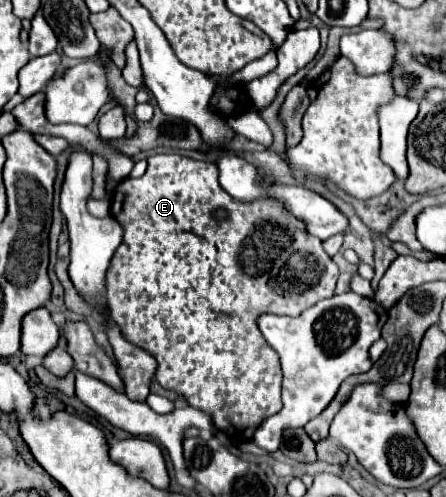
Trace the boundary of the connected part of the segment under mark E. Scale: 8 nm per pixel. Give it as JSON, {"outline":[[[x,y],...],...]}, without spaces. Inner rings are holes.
{"outline":[[[169,153],[169,155],[153,155],[153,157],[149,157],[149,159],[147,159],[147,163],[149,163],[149,165],[147,165],[147,171],[145,171],[145,175],[143,175],[143,177],[139,177],[139,179],[125,179],[125,181],[121,181],[121,183],[119,183],[119,189],[115,189],[115,193],[113,193],[113,203],[111,203],[111,215],[113,215],[113,217],[115,217],[115,219],[117,219],[117,221],[119,221],[119,223],[121,223],[121,225],[123,225],[123,229],[125,229],[125,235],[123,235],[123,243],[121,243],[121,247],[119,247],[119,249],[117,249],[117,251],[115,251],[115,255],[113,255],[113,259],[111,259],[111,265],[109,265],[109,271],[107,271],[107,279],[105,279],[105,295],[107,295],[107,305],[109,305],[109,313],[111,313],[111,317],[113,317],[113,321],[115,321],[115,323],[117,323],[117,325],[119,325],[119,327],[121,327],[121,331],[123,331],[123,335],[125,335],[125,339],[129,339],[129,341],[131,341],[131,343],[133,343],[133,345],[137,345],[137,347],[141,347],[141,349],[145,349],[145,351],[147,351],[147,353],[151,353],[151,355],[153,355],[153,357],[155,357],[155,359],[157,359],[157,371],[155,371],[155,379],[157,379],[157,381],[159,381],[159,385],[161,385],[161,387],[165,387],[165,389],[171,389],[171,391],[175,391],[175,393],[179,393],[179,395],[185,395],[185,399],[187,399],[187,401],[189,401],[189,405],[191,405],[191,407],[195,407],[195,409],[201,409],[201,411],[207,411],[207,413],[209,413],[209,415],[211,415],[211,419],[213,419],[213,425],[215,425],[215,429],[217,429],[217,431],[223,431],[223,433],[227,433],[227,435],[229,435],[229,437],[231,437],[231,439],[233,439],[233,437],[237,437],[237,439],[239,439],[239,441],[249,441],[249,439],[253,439],[253,433],[255,433],[255,429],[257,429],[257,427],[259,427],[259,425],[261,425],[261,423],[263,423],[263,421],[265,421],[265,419],[267,419],[267,417],[271,417],[271,415],[275,415],[275,413],[279,413],[279,411],[281,411],[281,409],[283,409],[283,401],[281,401],[281,367],[279,367],[279,357],[277,357],[277,353],[275,353],[275,351],[273,351],[273,349],[272,349],[272,348],[271,348],[271,347],[270,347],[270,346],[269,346],[269,345],[268,345],[268,344],[267,344],[267,342],[266,342],[266,341],[265,341],[265,339],[263,339],[263,335],[261,335],[261,331],[257,331],[257,323],[255,323],[255,319],[257,319],[257,315],[259,315],[259,313],[275,313],[275,315],[291,315],[291,317],[295,317],[295,315],[299,315],[299,313],[303,313],[303,311],[305,311],[305,309],[307,309],[307,307],[313,307],[313,305],[315,305],[315,303],[317,303],[317,301],[321,301],[321,299],[327,299],[327,297],[331,297],[331,295],[333,295],[333,293],[335,293],[335,283],[337,283],[337,277],[339,277],[339,269],[337,269],[337,265],[335,265],[335,263],[333,263],[333,259],[331,259],[331,257],[329,257],[329,255],[327,255],[327,253],[325,253],[325,251],[323,251],[323,247],[321,247],[321,241],[319,241],[319,239],[315,239],[315,237],[311,237],[311,235],[309,235],[309,233],[307,233],[307,231],[305,231],[305,227],[303,227],[303,223],[301,223],[301,221],[299,221],[299,219],[295,219],[295,217],[291,217],[291,215],[289,215],[289,213],[285,213],[285,209],[283,209],[283,207],[281,207],[281,203],[277,203],[277,201],[271,201],[271,199],[261,199],[261,201],[255,201],[255,203],[241,203],[241,201],[237,201],[237,199],[233,199],[233,197],[231,197],[231,195],[227,195],[227,193],[225,193],[225,191],[223,191],[223,189],[221,189],[221,185],[219,185],[219,181],[218,181],[218,175],[219,175],[219,171],[218,171],[218,167],[217,167],[217,165],[216,165],[216,164],[215,164],[215,163],[211,163],[211,162],[205,162],[205,161],[199,161],[199,160],[195,160],[195,159],[192,159],[192,158],[189,158],[189,157],[185,157],[185,156],[183,156],[183,155],[178,155],[178,154],[177,154],[177,153]],[[219,207],[221,207],[221,209],[225,209],[225,211],[227,211],[227,213],[229,213],[229,217],[227,217],[227,219],[225,219],[225,221],[217,221],[217,219],[213,219],[213,215],[211,215],[211,213],[213,213],[213,211],[215,211],[215,209],[219,209]],[[277,229],[283,229],[283,231],[285,231],[285,251],[281,251],[281,247],[283,247],[283,245],[281,245],[281,241],[279,241],[279,245],[277,245],[277,235],[275,235],[275,233],[277,233]],[[273,245],[275,245],[275,247],[279,247],[279,251],[273,251],[273,249],[271,249],[271,247],[273,247]]]}

